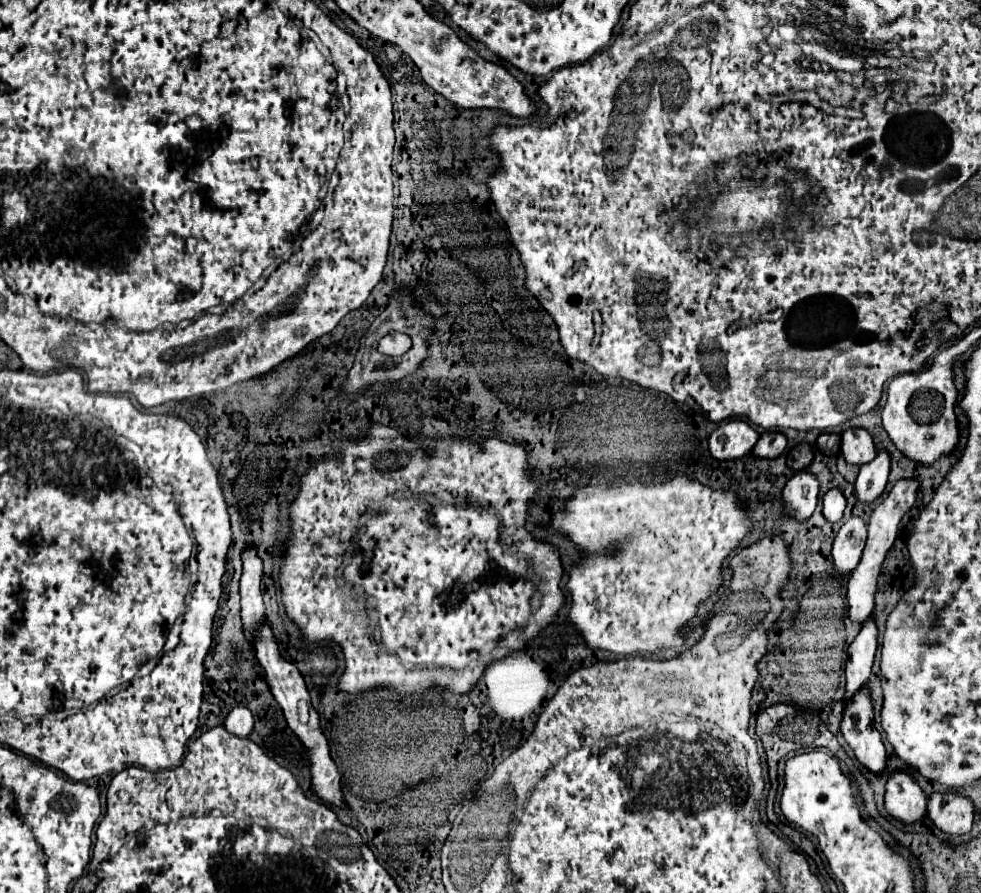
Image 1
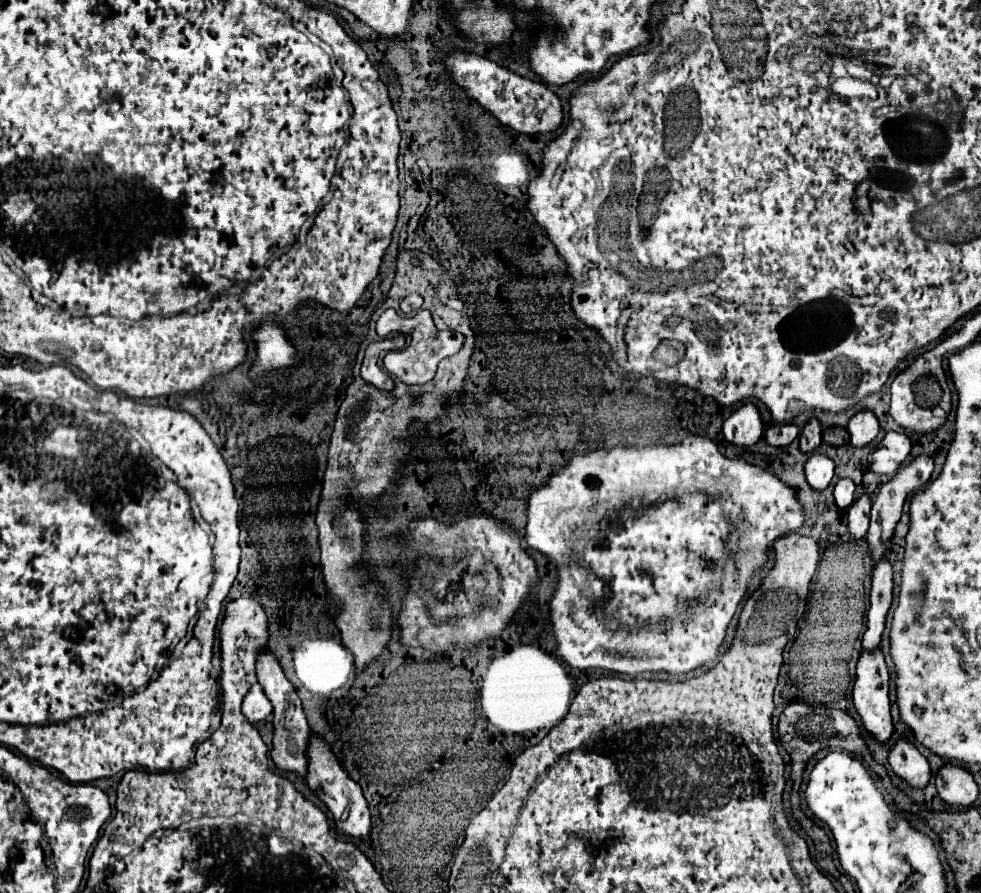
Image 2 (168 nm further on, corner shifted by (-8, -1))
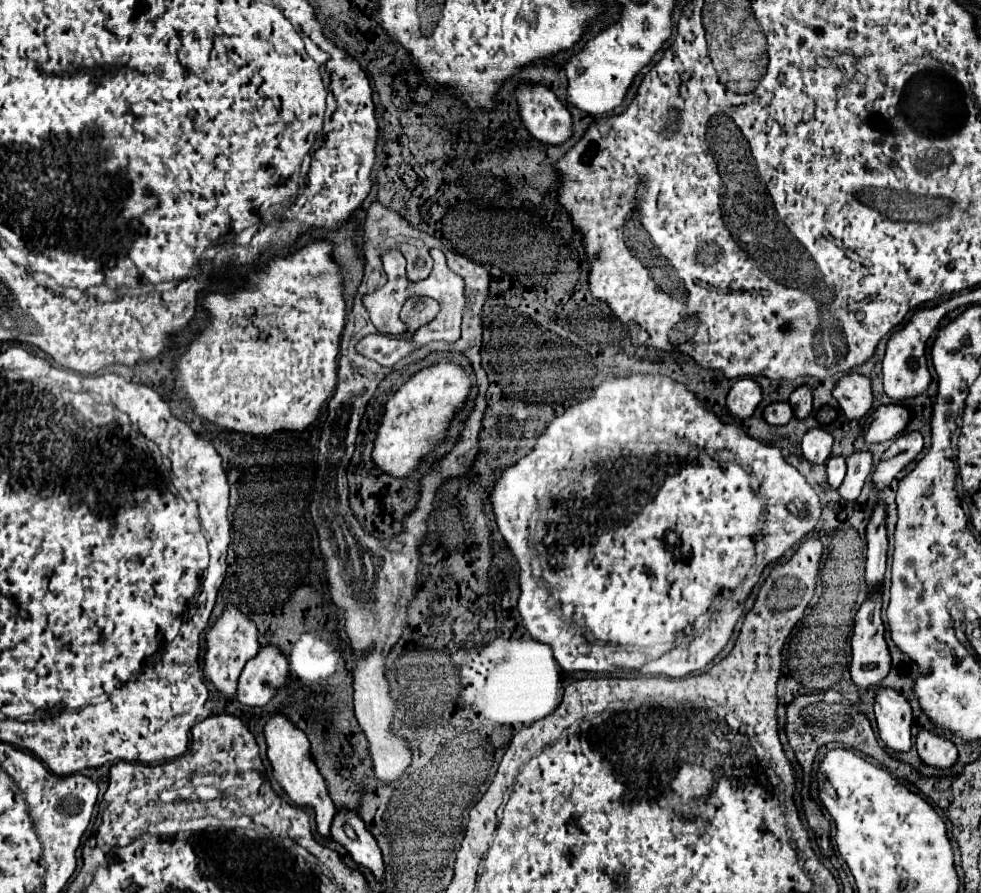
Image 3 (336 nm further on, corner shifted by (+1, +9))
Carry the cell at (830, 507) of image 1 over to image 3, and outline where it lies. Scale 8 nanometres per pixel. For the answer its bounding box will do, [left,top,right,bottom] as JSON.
[827,456,845,488]

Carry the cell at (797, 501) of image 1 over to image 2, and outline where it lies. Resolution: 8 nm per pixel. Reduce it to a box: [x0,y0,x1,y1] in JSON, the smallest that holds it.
[804,454,834,492]

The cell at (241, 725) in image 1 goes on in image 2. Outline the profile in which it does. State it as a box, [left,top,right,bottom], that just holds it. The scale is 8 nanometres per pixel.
[242,684,273,724]

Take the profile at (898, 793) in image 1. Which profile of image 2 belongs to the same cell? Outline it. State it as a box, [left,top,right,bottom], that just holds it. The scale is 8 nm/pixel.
[888,740,932,790]

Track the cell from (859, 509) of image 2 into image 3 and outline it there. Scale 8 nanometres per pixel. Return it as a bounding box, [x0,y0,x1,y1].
[839,450,873,500]

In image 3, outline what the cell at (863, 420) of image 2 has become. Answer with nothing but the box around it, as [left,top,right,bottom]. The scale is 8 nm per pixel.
[833,374,871,420]

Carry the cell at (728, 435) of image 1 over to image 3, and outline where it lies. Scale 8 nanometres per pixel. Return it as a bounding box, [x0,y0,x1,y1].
[727,378,761,418]

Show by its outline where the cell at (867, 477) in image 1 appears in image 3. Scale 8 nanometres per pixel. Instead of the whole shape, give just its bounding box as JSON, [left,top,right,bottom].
[863,404,911,444]

